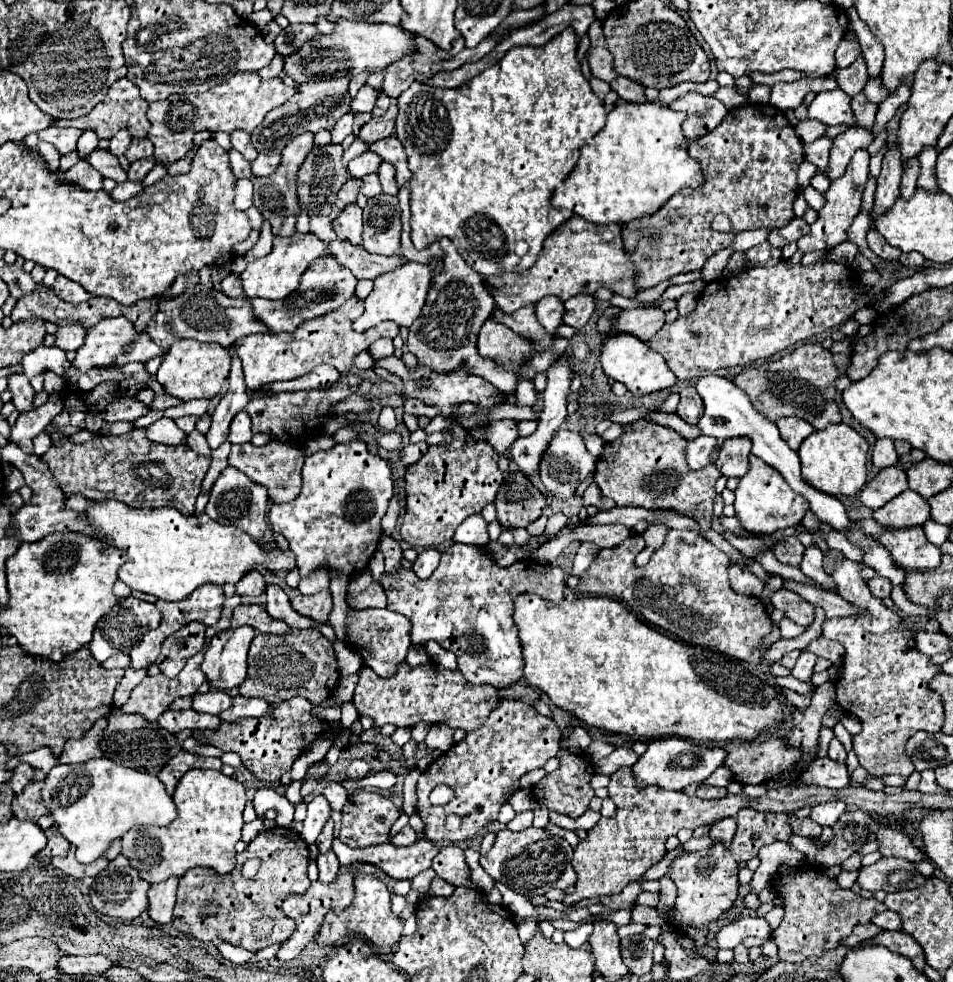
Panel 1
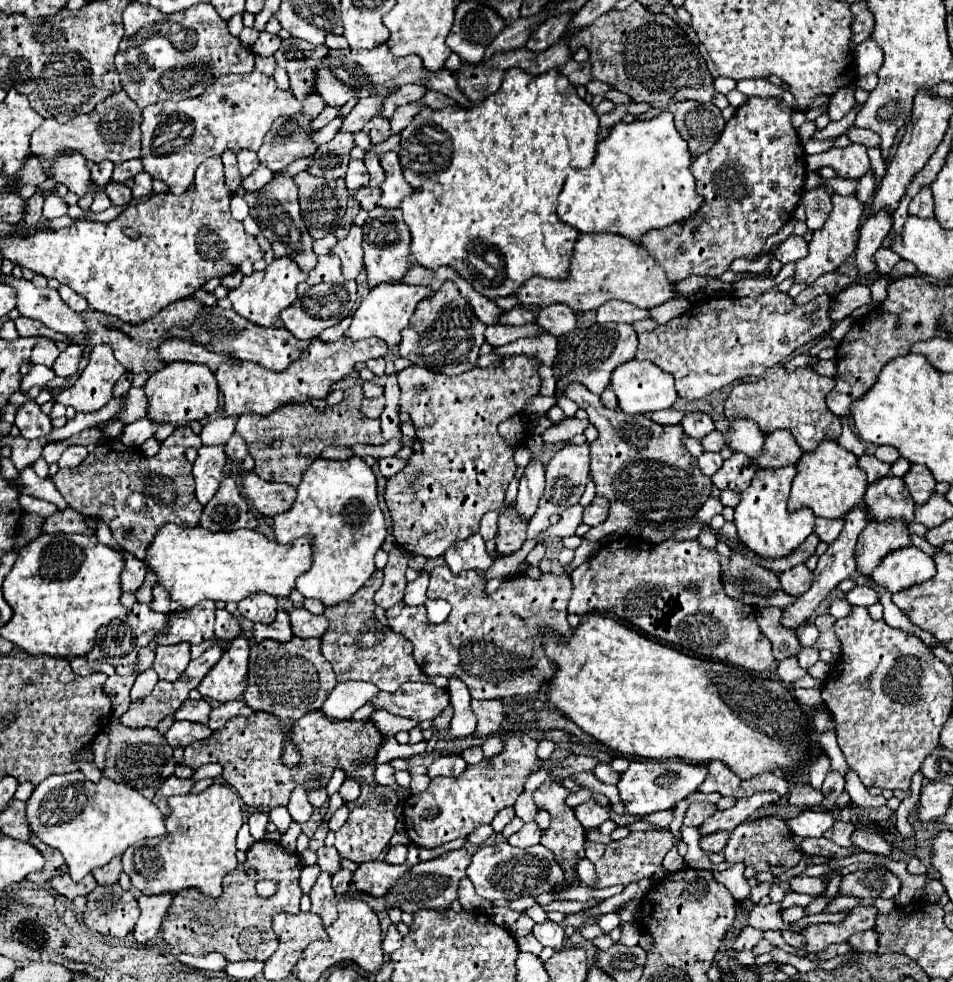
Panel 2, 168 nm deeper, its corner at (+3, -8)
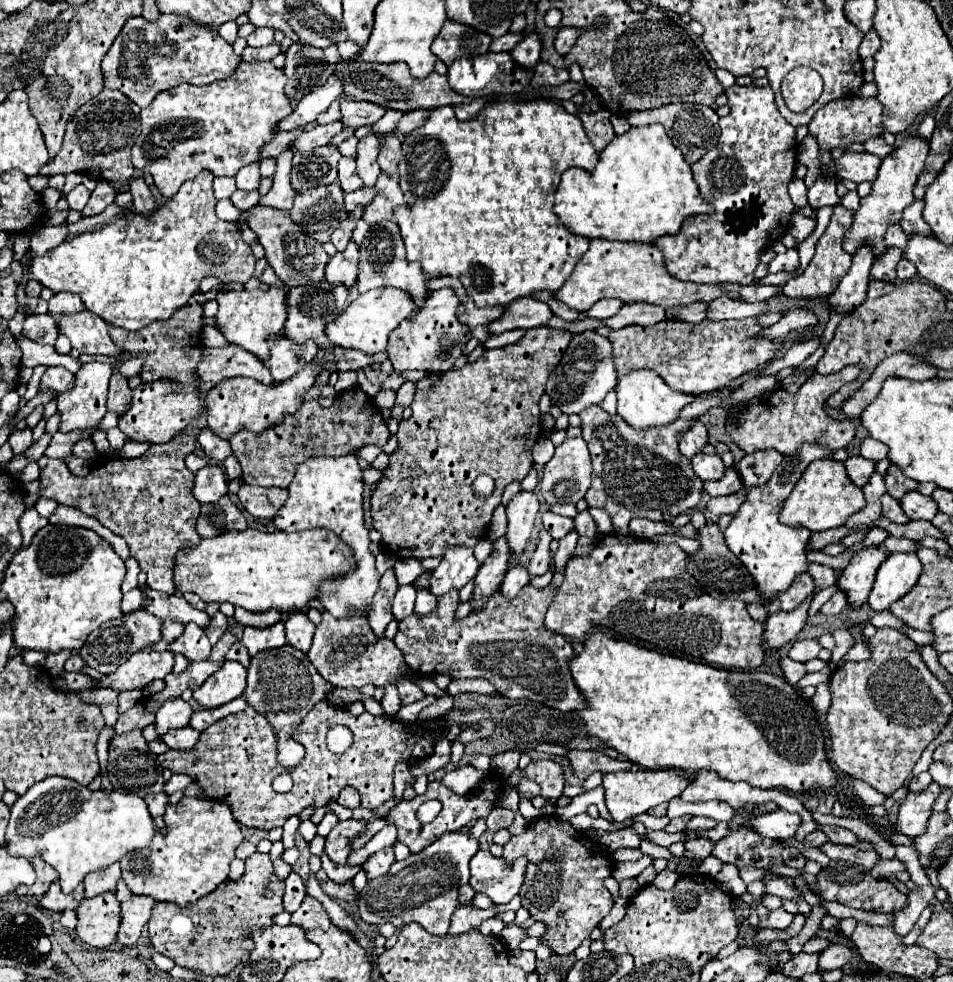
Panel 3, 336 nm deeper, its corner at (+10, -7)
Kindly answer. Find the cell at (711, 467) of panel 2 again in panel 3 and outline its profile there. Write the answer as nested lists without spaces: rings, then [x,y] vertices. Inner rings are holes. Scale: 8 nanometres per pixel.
[[[698,453],[696,457],[692,457],[692,467],[702,481],[716,481],[724,475],[726,469],[718,455],[706,455],[706,453]]]

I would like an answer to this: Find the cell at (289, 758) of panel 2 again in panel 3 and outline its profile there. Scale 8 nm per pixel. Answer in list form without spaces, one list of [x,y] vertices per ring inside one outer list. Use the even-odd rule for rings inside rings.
[[[284,645],[278,649],[260,651],[250,659],[248,667],[248,687],[246,687],[246,701],[250,707],[254,707],[258,713],[262,713],[270,725],[274,727],[274,733],[278,737],[276,745],[276,759],[282,767],[296,767],[300,759],[304,759],[304,747],[292,739],[294,729],[300,725],[302,717],[324,699],[324,693],[330,691],[332,685],[324,681],[324,677],[316,671],[316,667],[310,663],[308,655],[294,649],[292,645]]]

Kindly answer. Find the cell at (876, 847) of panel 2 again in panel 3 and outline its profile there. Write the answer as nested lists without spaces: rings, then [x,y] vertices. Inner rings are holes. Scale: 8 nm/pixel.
[[[822,825],[820,829],[824,829],[824,833],[828,833],[832,843],[840,843],[840,845],[856,845],[858,843],[858,837],[852,831],[848,831],[848,829],[830,827],[830,825]]]

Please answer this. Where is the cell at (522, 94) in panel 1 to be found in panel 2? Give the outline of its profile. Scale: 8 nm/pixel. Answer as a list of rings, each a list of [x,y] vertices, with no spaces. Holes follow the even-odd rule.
[[[511,68],[505,72],[501,88],[469,110],[459,106],[443,110],[423,108],[401,132],[399,150],[405,180],[413,186],[413,194],[399,206],[411,230],[413,260],[429,270],[437,270],[439,266],[455,268],[489,300],[515,294],[533,276],[567,278],[579,232],[559,220],[557,196],[574,168],[591,166],[597,142],[597,114],[577,96],[575,86],[557,68],[539,76]]]

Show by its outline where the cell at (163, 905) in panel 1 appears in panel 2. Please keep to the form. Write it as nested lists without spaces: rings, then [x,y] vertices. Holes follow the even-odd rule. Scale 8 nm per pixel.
[[[137,894],[139,910],[141,916],[133,928],[135,942],[147,942],[153,940],[159,934],[161,920],[171,904],[173,896],[171,894],[157,894],[157,896],[147,896],[147,894]]]

